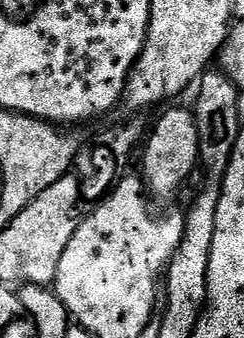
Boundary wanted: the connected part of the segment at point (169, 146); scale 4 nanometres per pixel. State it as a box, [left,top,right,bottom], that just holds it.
[140,106,199,202]

